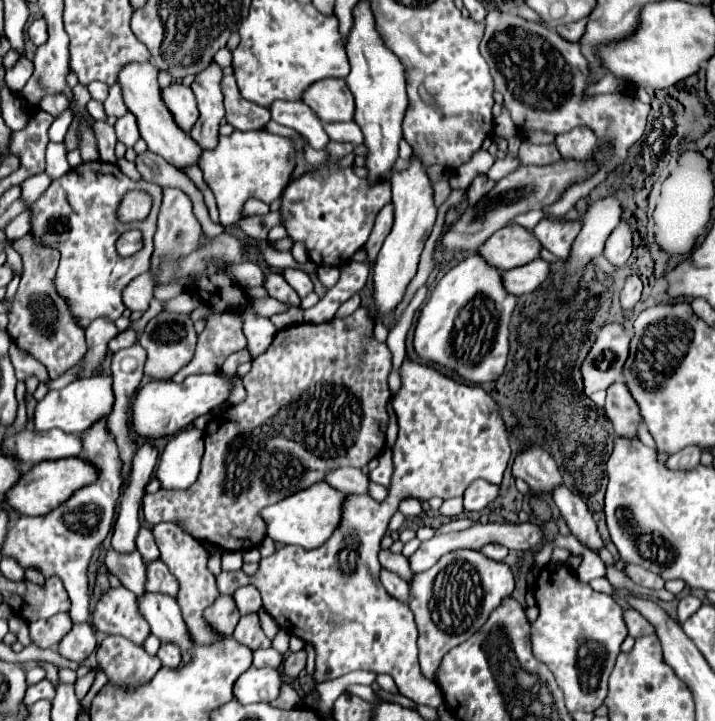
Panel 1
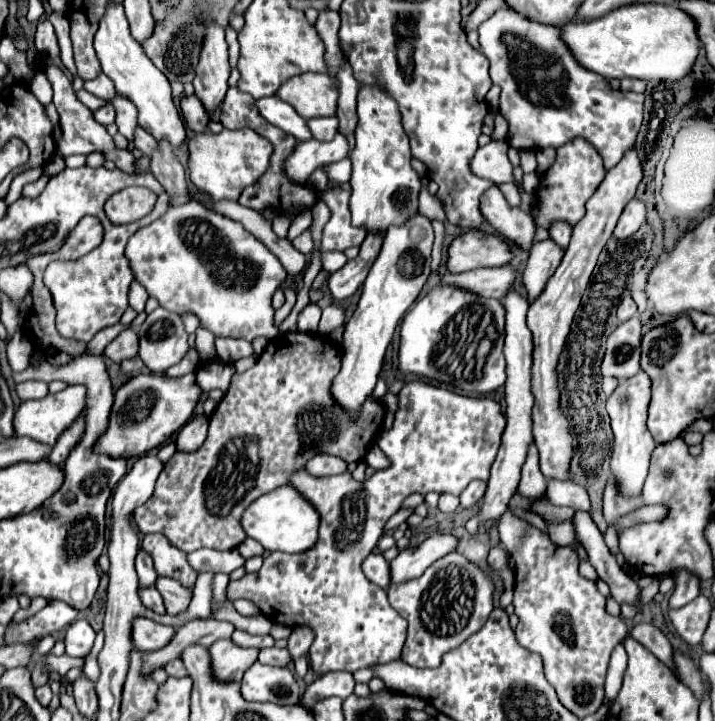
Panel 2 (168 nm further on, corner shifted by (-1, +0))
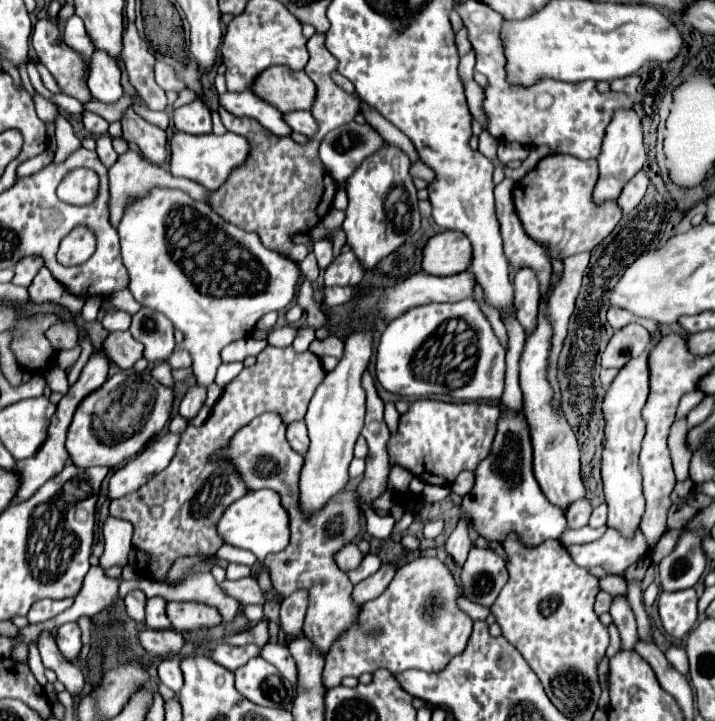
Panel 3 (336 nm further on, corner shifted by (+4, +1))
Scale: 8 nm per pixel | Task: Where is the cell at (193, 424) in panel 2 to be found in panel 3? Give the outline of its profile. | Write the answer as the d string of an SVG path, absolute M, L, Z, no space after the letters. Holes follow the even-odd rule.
M192 386L192 388L186 392L186 396L184 396L182 404L180 404L180 416L184 416L184 420L196 418L196 414L198 414L200 408L204 406L204 400L206 400L204 388Z

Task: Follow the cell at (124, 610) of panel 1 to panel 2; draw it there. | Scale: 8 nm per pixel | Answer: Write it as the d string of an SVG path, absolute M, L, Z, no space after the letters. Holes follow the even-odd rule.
M137 619L133 623L133 645L137 651L157 651L165 647L175 635L175 629L169 625L161 625L149 619Z

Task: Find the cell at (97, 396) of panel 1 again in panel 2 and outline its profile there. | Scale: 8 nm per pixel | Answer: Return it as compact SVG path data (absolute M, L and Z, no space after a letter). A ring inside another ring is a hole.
M69 385L65 391L49 393L43 399L23 401L17 407L15 419L13 419L15 435L17 437L29 437L29 439L33 439L37 443L43 443L43 445L55 445L57 437L77 419L81 409L85 409L85 395L87 395L85 385Z

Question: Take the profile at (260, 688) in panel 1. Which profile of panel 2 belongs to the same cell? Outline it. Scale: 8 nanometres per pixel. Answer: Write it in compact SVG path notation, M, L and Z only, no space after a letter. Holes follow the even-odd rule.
M255 661L243 675L241 695L247 701L277 703L277 705L297 705L299 685L289 669L271 667Z

